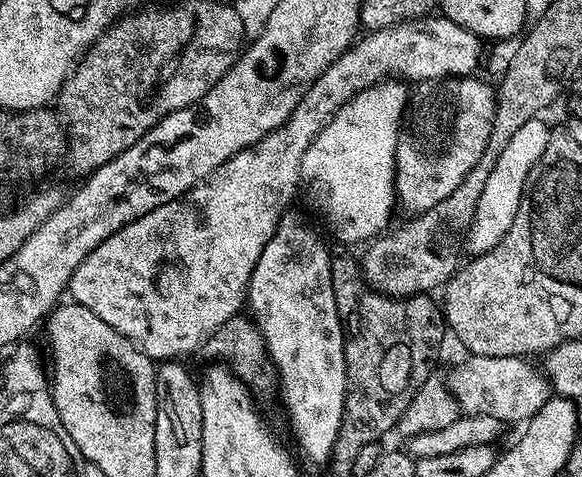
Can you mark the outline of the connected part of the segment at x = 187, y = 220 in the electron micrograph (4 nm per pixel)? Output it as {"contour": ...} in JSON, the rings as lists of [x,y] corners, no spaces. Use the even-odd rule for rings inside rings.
{"contour":[[[436,17],[418,18],[408,22],[401,22],[396,26],[370,30],[368,33],[362,34],[360,38],[354,42],[352,47],[348,47],[348,49],[345,50],[344,53],[311,84],[311,86],[309,86],[307,93],[299,101],[299,105],[295,105],[295,109],[289,114],[287,121],[279,129],[267,133],[267,137],[263,137],[255,145],[251,145],[247,149],[235,153],[235,157],[231,157],[223,165],[219,165],[219,169],[212,171],[202,183],[195,184],[185,195],[180,195],[177,199],[167,201],[167,205],[159,205],[159,209],[151,209],[151,213],[147,213],[143,217],[131,221],[126,227],[119,229],[111,237],[107,237],[107,241],[103,241],[98,245],[94,251],[82,261],[79,265],[79,269],[75,269],[75,273],[71,277],[67,291],[71,296],[72,302],[83,305],[87,309],[91,309],[91,313],[95,313],[95,317],[99,317],[99,321],[107,321],[107,325],[111,325],[111,329],[123,333],[123,337],[127,337],[130,341],[137,344],[148,359],[154,361],[173,361],[178,357],[185,357],[181,355],[187,354],[188,351],[195,350],[197,346],[198,350],[198,348],[209,340],[228,319],[234,318],[234,316],[240,312],[237,311],[240,307],[242,310],[243,304],[247,299],[251,273],[255,269],[255,261],[259,261],[259,253],[263,253],[263,245],[267,245],[267,241],[273,236],[282,215],[290,210],[292,203],[289,202],[292,201],[293,194],[296,193],[297,187],[299,191],[299,184],[302,182],[301,162],[303,161],[303,153],[307,153],[309,142],[312,141],[331,120],[333,120],[335,113],[339,111],[342,105],[347,101],[351,101],[358,91],[361,91],[367,86],[376,84],[386,77],[400,77],[405,81],[410,81],[409,79],[421,79],[417,81],[445,81],[450,77],[465,77],[470,74],[469,67],[475,66],[477,58],[481,55],[481,43],[483,43],[482,36],[467,30],[463,25],[459,25],[455,22],[454,19],[448,17],[440,17],[441,19],[435,18]]]}

